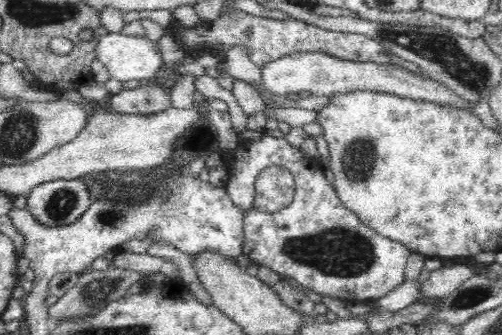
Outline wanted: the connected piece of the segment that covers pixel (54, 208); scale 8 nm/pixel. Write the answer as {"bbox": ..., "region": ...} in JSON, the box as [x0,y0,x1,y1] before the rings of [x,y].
{"bbox":[25,178,92,227],"region":[[[77,178],[41,183],[26,198],[25,209],[46,227],[74,223],[92,203],[88,189]]]}

